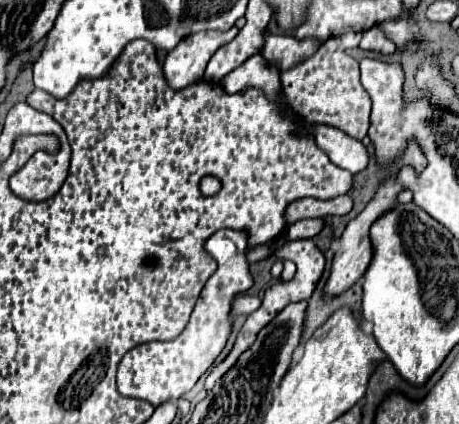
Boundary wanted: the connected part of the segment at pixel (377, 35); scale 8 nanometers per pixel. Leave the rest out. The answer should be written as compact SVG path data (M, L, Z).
M373 27L369 31L363 33L363 39L359 43L361 49L373 49L373 51L381 51L385 55L391 55L395 51L395 43L383 33L381 27Z

